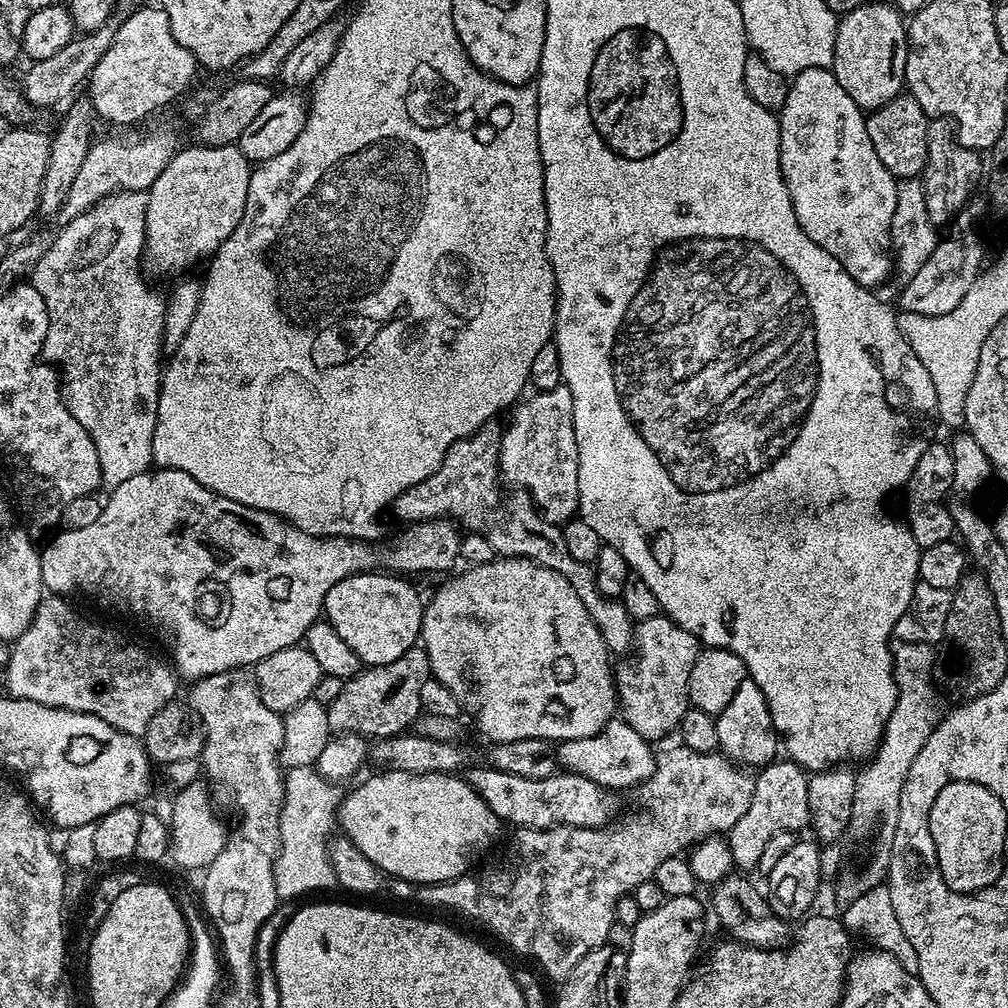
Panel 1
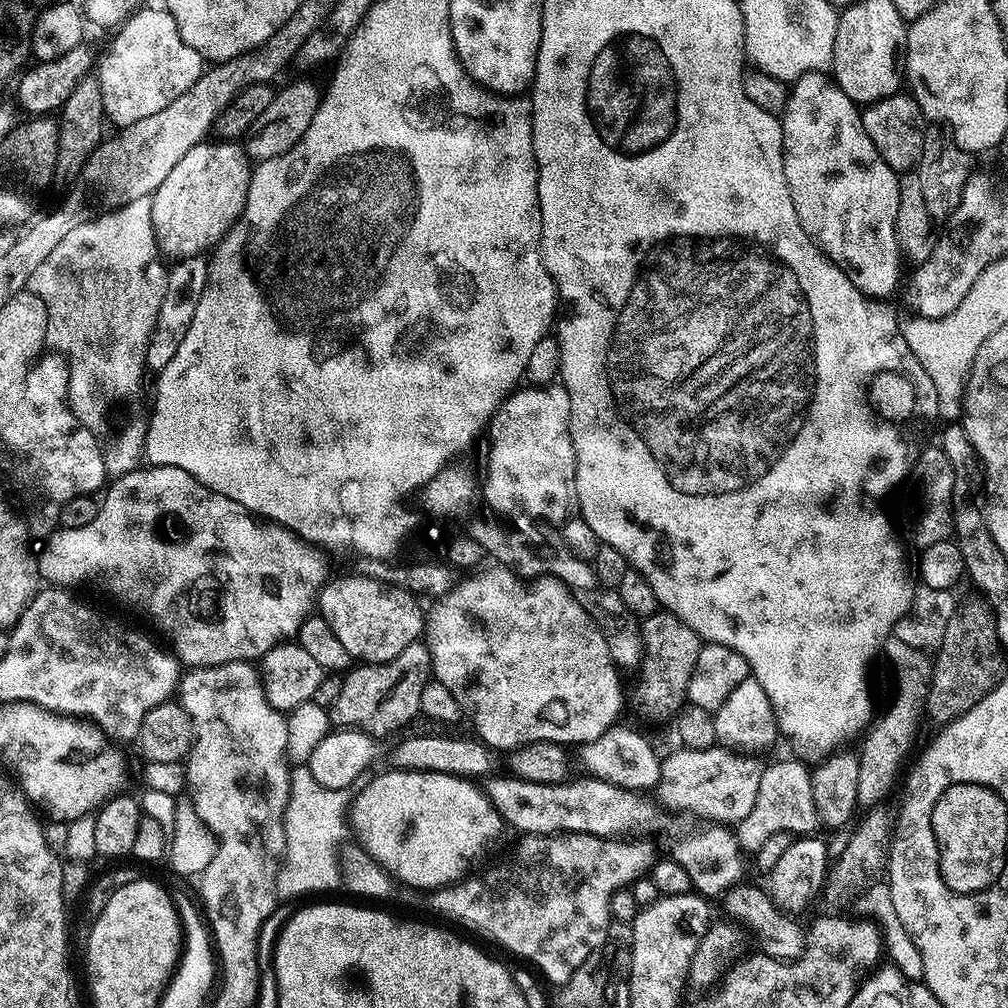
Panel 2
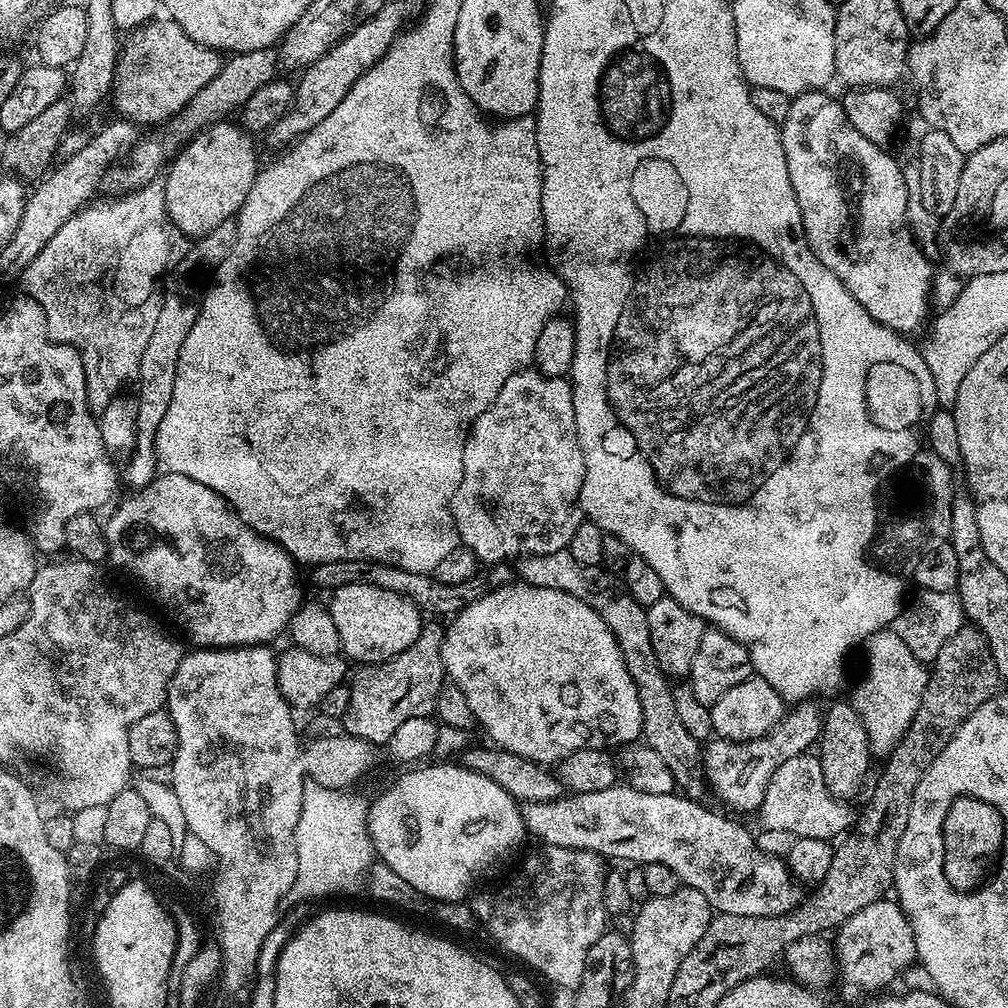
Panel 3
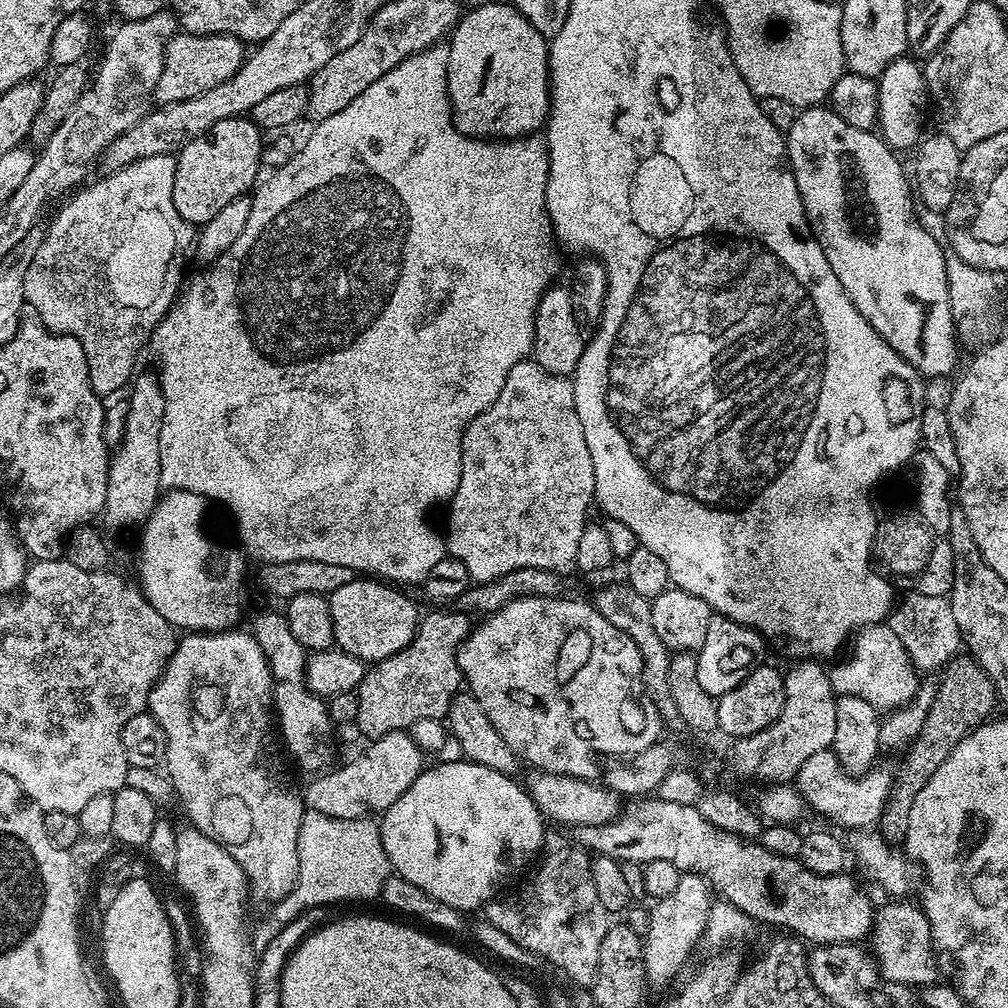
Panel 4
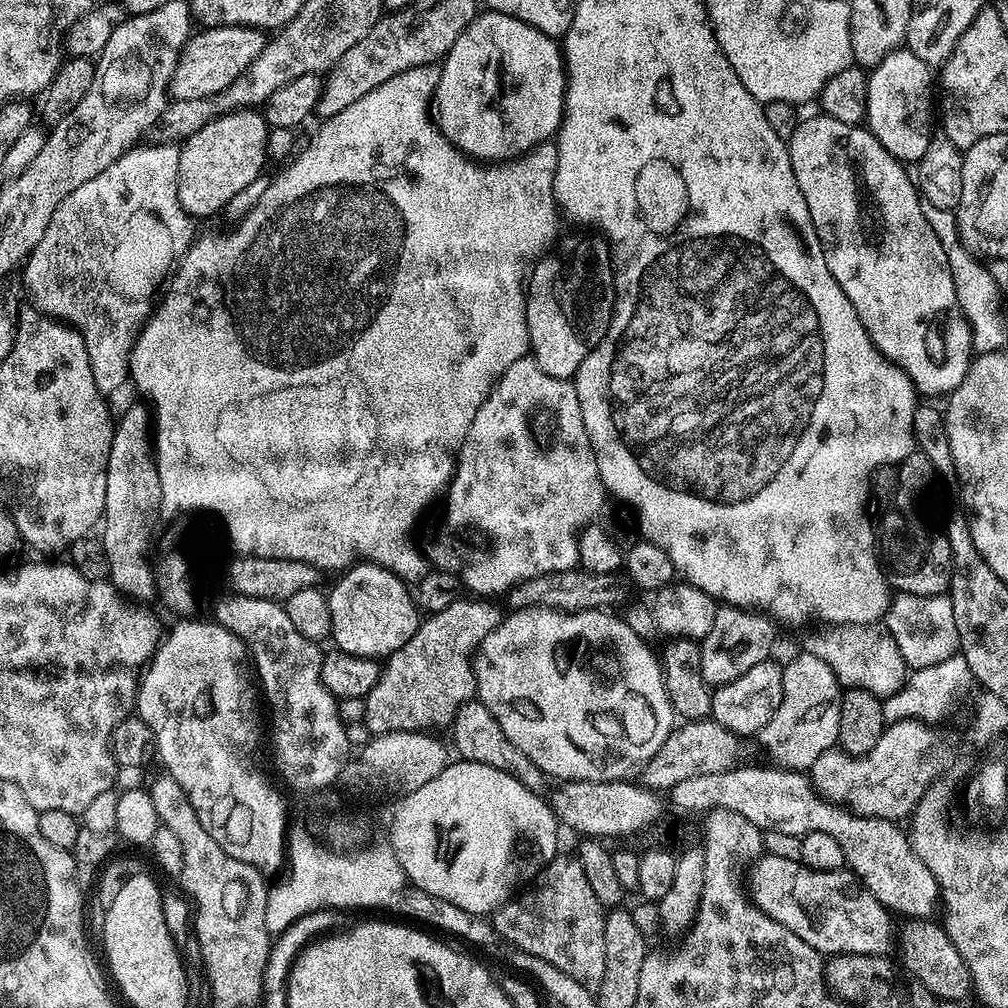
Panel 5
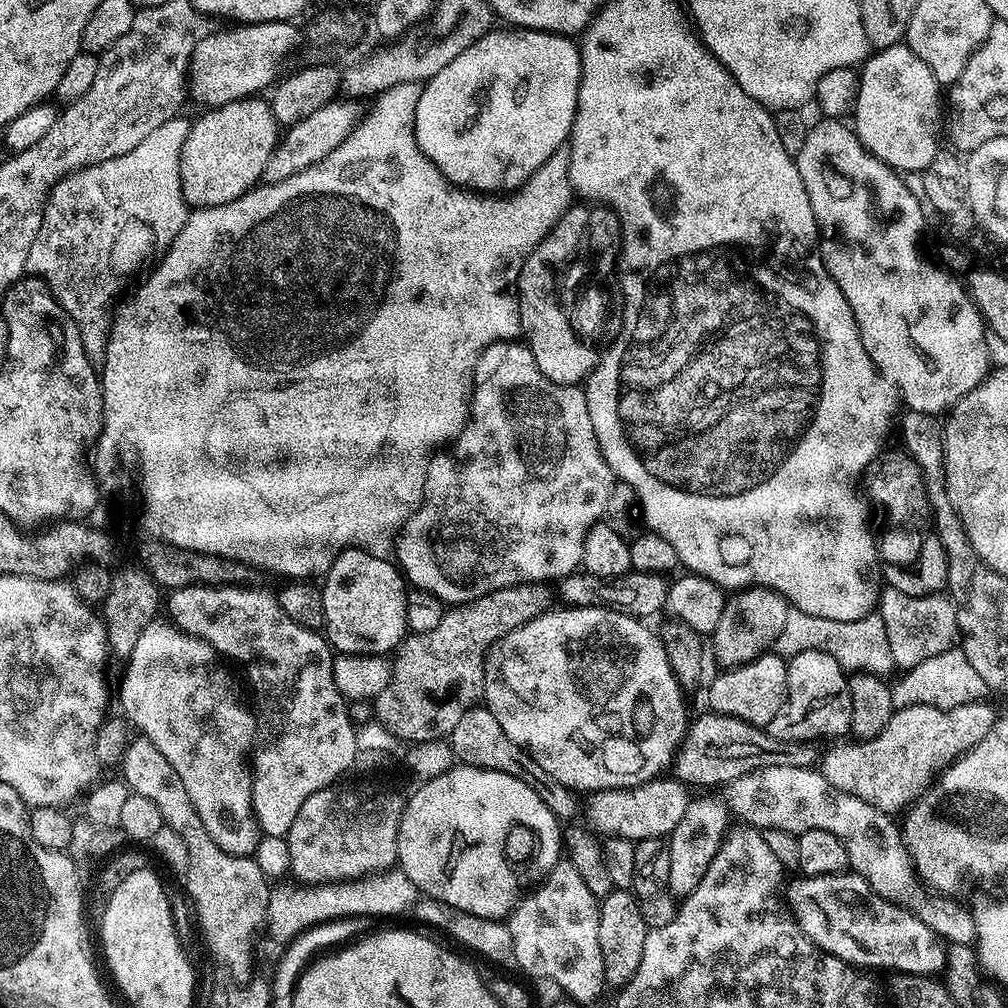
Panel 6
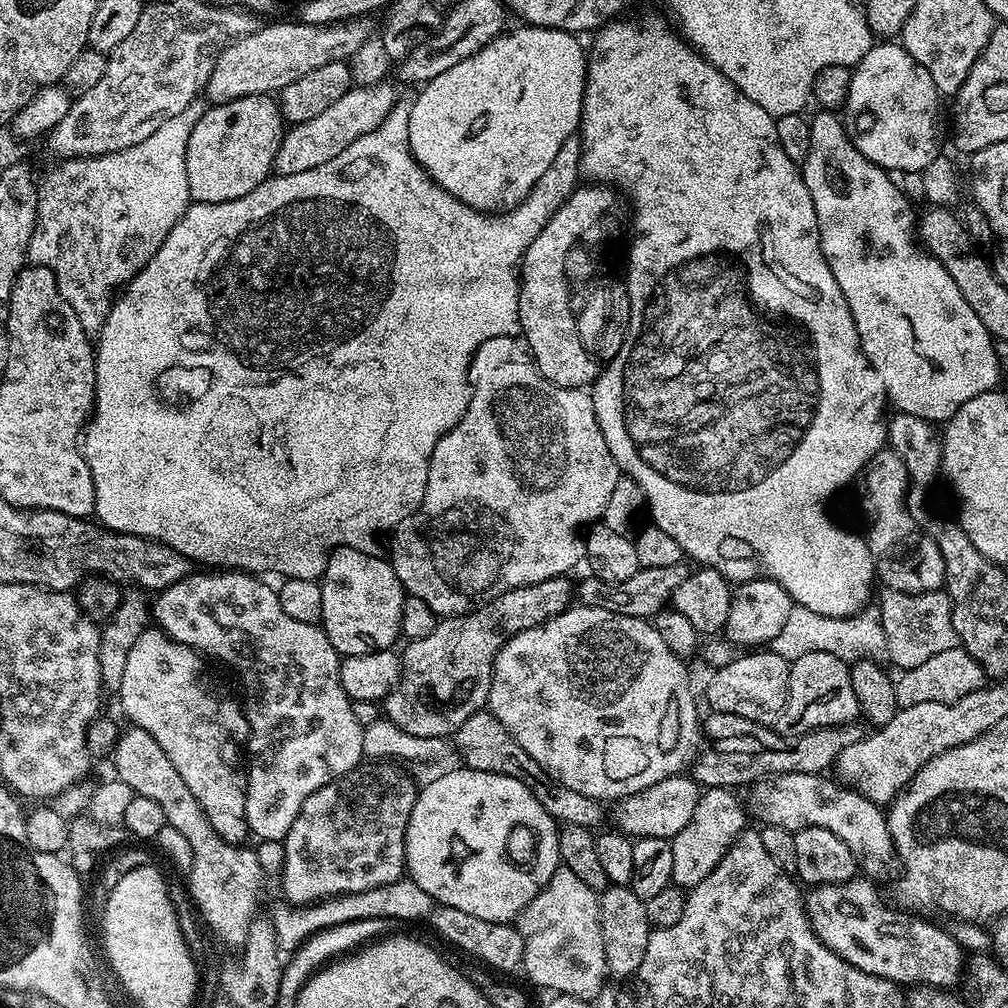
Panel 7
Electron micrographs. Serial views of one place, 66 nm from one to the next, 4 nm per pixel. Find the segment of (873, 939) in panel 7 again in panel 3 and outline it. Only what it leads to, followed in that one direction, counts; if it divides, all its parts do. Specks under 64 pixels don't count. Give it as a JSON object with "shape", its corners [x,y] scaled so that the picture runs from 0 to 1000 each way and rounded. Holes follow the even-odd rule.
{"shape":[[[613,776],[601,784],[560,788],[555,794],[546,796],[521,797],[518,802],[520,820],[525,830],[536,832],[537,838],[549,837],[592,845],[604,854],[627,853],[623,855],[631,859],[657,855],[657,859],[665,859],[665,863],[669,863],[682,880],[691,881],[714,907],[781,909],[787,901],[794,900],[795,878],[775,850],[756,847],[750,838],[749,828],[745,824],[742,826],[732,814],[725,813],[730,813],[725,809],[717,810],[683,790],[671,789],[670,785],[641,788],[628,782],[626,777]]]}

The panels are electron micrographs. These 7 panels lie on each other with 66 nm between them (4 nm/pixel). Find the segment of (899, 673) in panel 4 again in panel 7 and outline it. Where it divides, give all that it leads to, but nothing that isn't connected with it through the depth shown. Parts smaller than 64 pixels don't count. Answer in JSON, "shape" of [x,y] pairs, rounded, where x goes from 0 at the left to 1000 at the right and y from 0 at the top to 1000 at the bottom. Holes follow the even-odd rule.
{"shape":[[[788,601],[780,613],[780,621],[776,621],[776,629],[772,629],[772,633],[766,635],[764,646],[783,657],[805,647],[827,649],[827,653],[832,655],[848,657],[876,652],[881,642],[879,625],[873,616],[872,602],[856,603],[847,611],[816,611],[808,609],[808,605]]]}

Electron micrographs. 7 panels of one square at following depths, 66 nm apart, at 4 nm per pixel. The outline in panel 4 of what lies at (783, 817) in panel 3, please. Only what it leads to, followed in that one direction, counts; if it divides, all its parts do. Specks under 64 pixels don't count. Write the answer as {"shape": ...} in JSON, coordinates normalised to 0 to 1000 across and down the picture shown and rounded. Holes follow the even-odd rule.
{"shape":[[[816,742],[812,744],[812,748],[807,748],[804,752],[800,752],[800,756],[796,756],[796,760],[790,765],[788,774],[801,801],[805,805],[807,802],[812,809],[826,813],[830,817],[828,818],[830,822],[861,823],[872,818],[873,808],[879,800],[879,792],[883,788],[887,769],[884,761],[873,761],[862,762],[850,773],[838,766],[824,742]]]}

